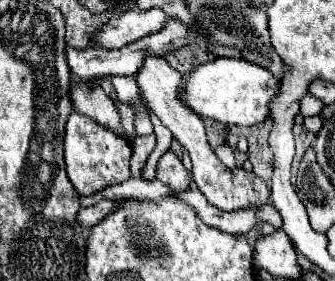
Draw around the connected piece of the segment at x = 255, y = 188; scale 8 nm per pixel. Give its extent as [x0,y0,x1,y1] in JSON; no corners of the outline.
[136,56,270,212]

